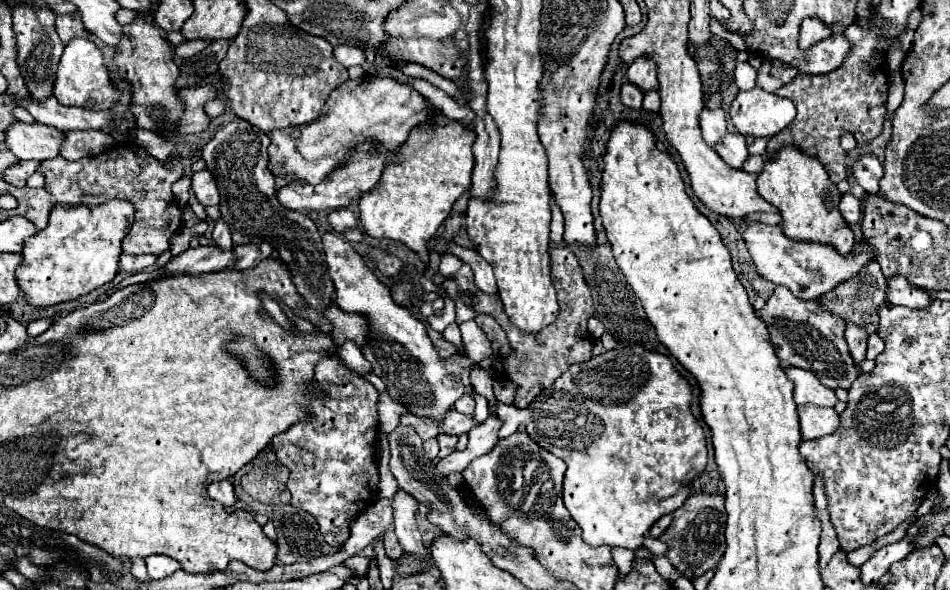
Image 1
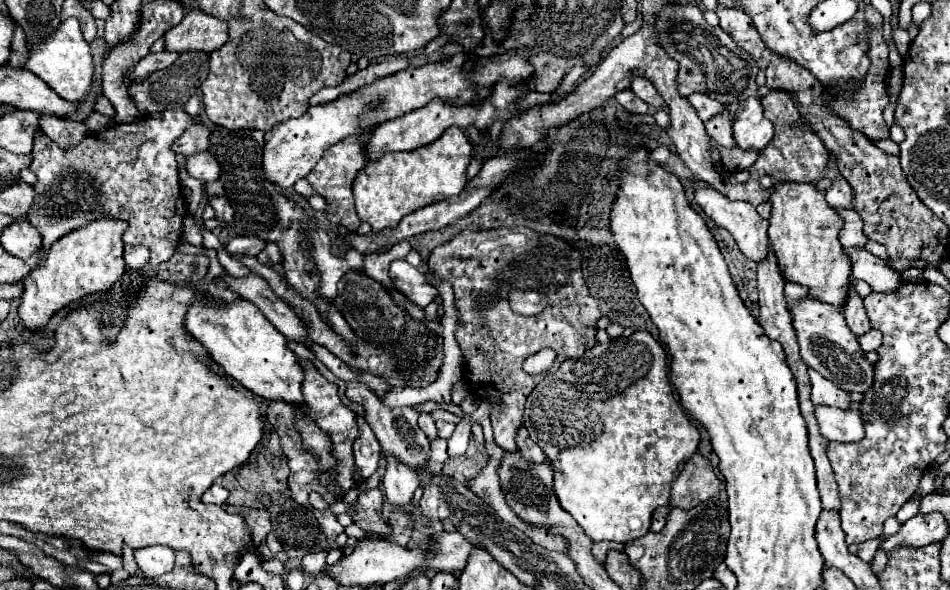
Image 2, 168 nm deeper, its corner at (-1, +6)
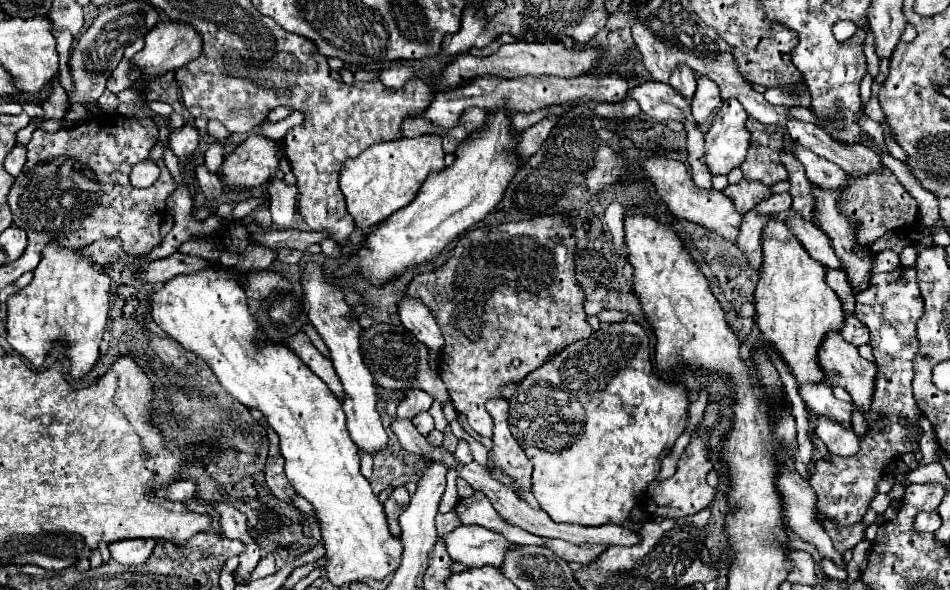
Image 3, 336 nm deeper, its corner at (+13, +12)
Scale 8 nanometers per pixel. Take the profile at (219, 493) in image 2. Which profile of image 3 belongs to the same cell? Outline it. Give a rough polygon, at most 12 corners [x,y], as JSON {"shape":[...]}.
{"shape":[[190,479],[172,483],[158,491],[158,497],[188,503],[196,495]]}

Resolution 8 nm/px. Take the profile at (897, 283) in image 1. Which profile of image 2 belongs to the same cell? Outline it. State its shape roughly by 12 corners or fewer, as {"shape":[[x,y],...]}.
{"shape":[[848,247],[852,279],[890,293],[902,275],[864,247]]}

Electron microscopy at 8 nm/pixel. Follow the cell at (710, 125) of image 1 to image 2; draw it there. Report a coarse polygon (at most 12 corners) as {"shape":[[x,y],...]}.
{"shape":[[692,93],[690,105],[702,121],[712,119],[724,109],[720,101]]}

